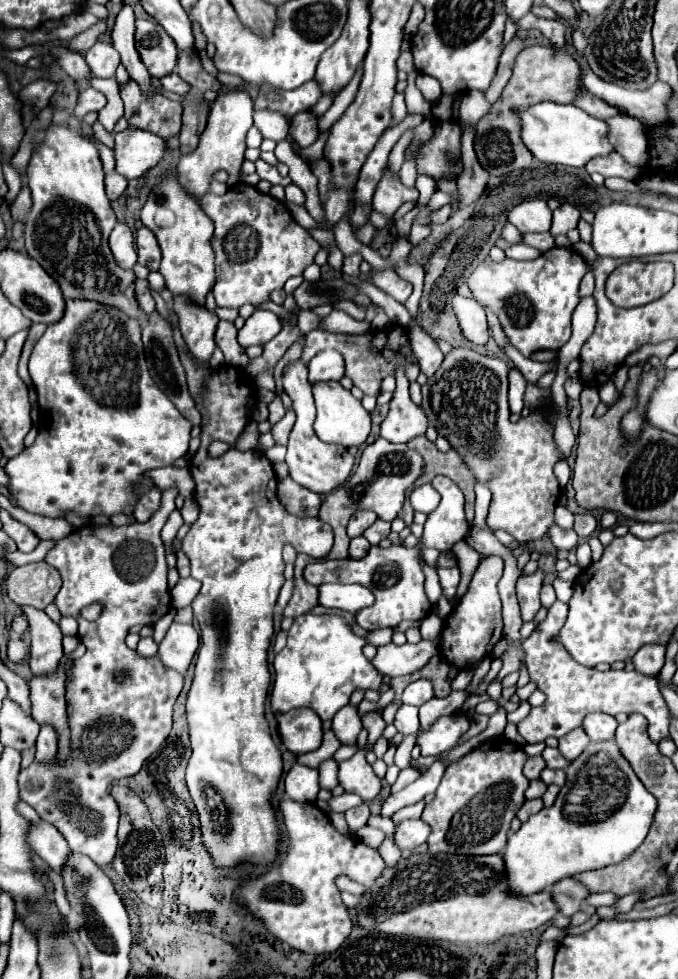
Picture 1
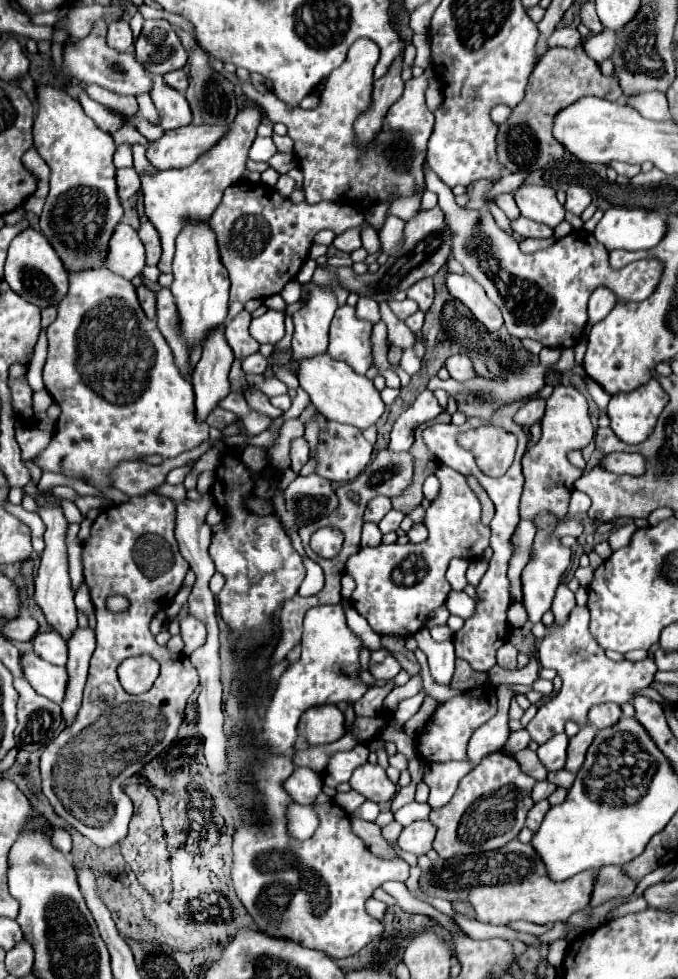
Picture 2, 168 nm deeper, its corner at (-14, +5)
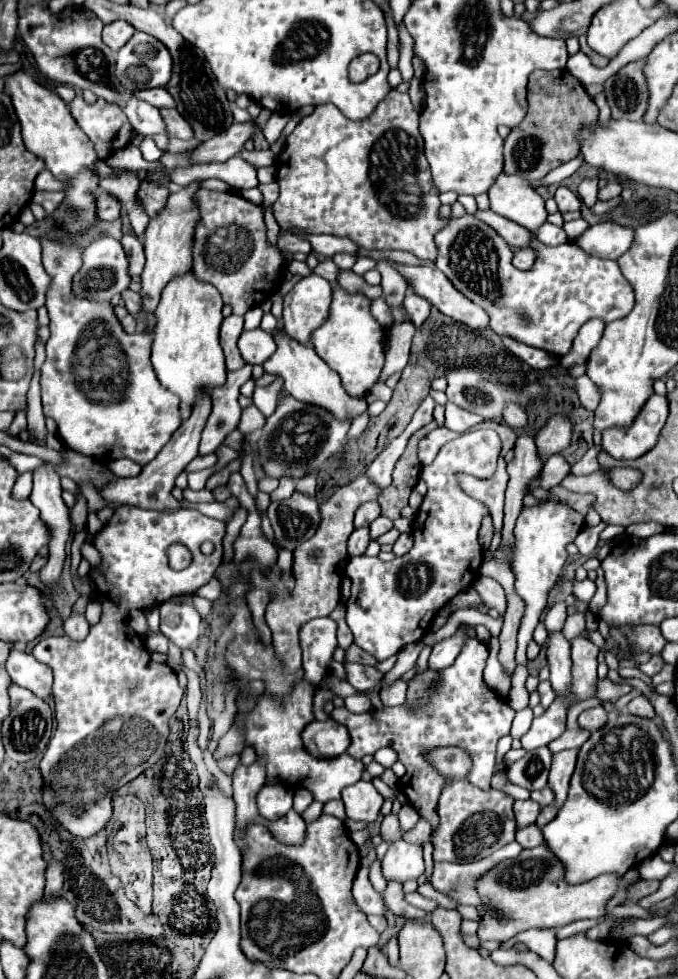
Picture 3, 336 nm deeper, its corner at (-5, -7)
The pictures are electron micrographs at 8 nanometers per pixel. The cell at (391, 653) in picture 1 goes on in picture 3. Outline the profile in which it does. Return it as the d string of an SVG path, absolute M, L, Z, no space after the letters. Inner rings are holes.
M347 663L345 671L347 671L347 681L357 691L367 691L381 681L381 673L375 667L367 667L367 665L359 665L359 663Z

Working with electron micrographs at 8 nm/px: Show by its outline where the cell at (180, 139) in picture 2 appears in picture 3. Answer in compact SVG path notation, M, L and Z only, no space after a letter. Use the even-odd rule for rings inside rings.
M233 123L221 135L201 143L195 151L191 151L193 163L211 163L211 161L227 161L229 157L237 155L243 145L259 133L261 127L255 123Z

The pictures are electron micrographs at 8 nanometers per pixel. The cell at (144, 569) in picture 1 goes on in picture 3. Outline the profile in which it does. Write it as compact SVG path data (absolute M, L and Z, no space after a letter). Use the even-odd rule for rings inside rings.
M129 505L119 507L113 513L111 521L95 535L95 547L101 553L103 563L97 565L91 573L91 585L93 589L99 589L97 599L103 601L101 621L91 627L83 641L72 641L66 635L51 636L41 639L33 649L35 659L41 659L49 667L53 667L53 697L57 701L57 731L53 733L41 761L41 773L45 779L43 801L53 811L61 827L65 827L75 837L87 839L99 833L111 819L113 793L163 757L169 735L169 719L183 699L183 689L177 683L175 671L167 663L151 661L147 649L141 643L141 637L129 627L129 611L151 609L153 605L161 605L175 595L195 593L201 585L205 585L223 559L223 525L225 521L209 519L191 509L159 513ZM205 541L213 543L211 553L201 551ZM173 543L185 545L193 555L191 565L183 571L173 571L167 565L167 549Z

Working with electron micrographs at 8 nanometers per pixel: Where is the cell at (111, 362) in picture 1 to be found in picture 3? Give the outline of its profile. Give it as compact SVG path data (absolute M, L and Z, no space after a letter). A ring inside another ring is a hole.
M47 235L39 237L41 241L41 247L43 247L43 267L45 271L51 275L51 285L45 293L47 301L45 301L45 307L49 311L49 327L51 327L51 337L47 341L47 359L41 367L41 401L43 401L43 413L45 417L51 417L55 419L57 423L57 433L61 437L61 441L65 443L67 449L75 451L75 453L83 453L83 455L89 455L93 457L95 461L99 463L109 463L109 461L115 461L115 459L121 459L121 457L127 457L139 465L145 465L149 463L151 459L157 457L157 453L165 447L165 443L171 439L173 431L181 425L181 415L179 415L179 401L177 401L177 395L173 395L171 391L165 391L165 387L161 387L159 379L155 377L155 371L151 367L151 335L145 335L145 333L125 333L123 327L117 323L117 317L113 315L113 307L111 303L89 303L87 299L77 299L73 297L71 293L71 279L73 275L81 269L81 247L75 245L75 243L63 243L63 241L55 241Z

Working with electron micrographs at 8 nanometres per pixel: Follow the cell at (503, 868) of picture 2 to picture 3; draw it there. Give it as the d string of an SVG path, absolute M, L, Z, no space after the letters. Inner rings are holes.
M547 843L535 849L523 849L517 859L501 861L493 871L481 877L477 891L483 899L483 921L479 925L479 939L509 941L525 929L563 927L577 919L601 919L605 917L607 901L619 891L621 877L615 873L599 875L587 883L571 885L565 881L565 865L553 855Z

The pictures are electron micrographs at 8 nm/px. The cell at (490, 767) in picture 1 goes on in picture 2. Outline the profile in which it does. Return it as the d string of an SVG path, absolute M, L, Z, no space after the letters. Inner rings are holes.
M502 751L488 753L482 763L470 771L458 785L452 801L430 813L430 821L438 827L434 849L440 857L450 857L456 853L474 853L500 849L508 841L516 839L524 827L526 813L534 805L530 793L536 779L526 775L520 763Z

